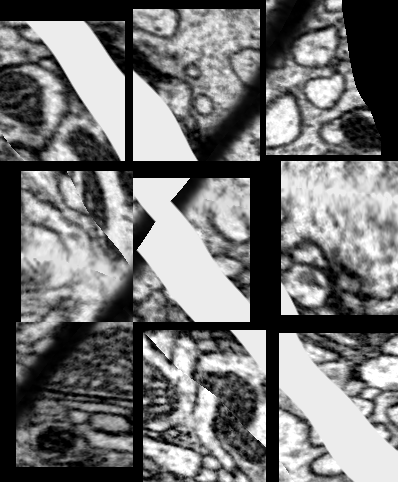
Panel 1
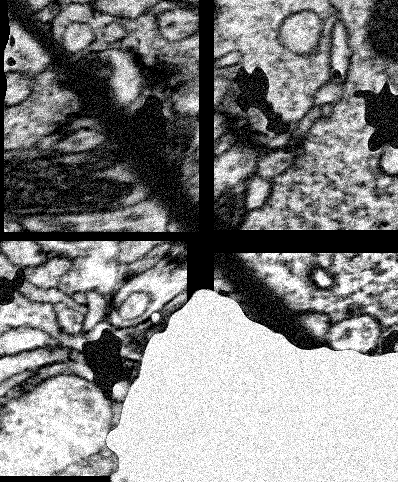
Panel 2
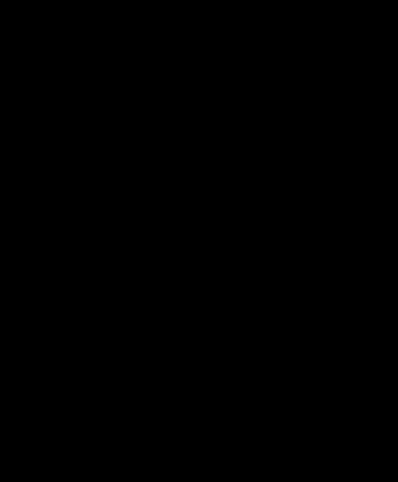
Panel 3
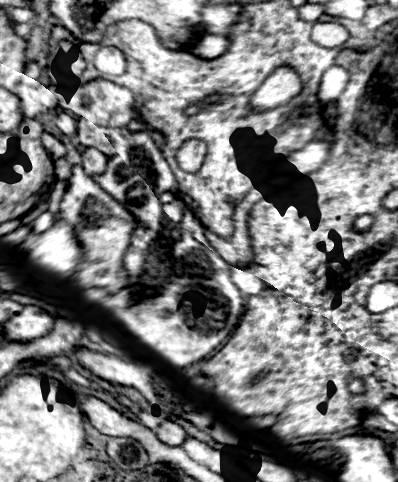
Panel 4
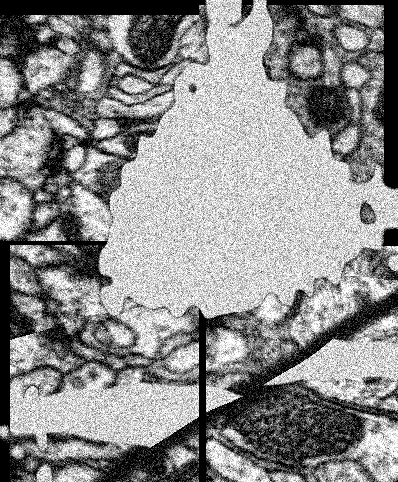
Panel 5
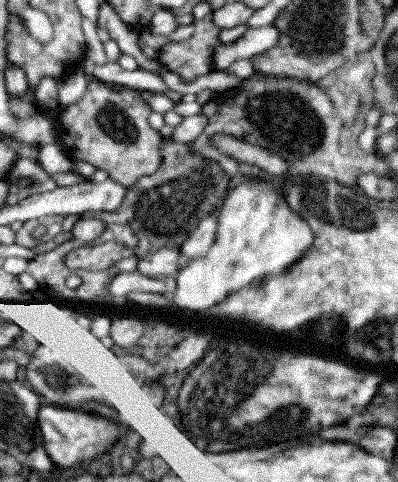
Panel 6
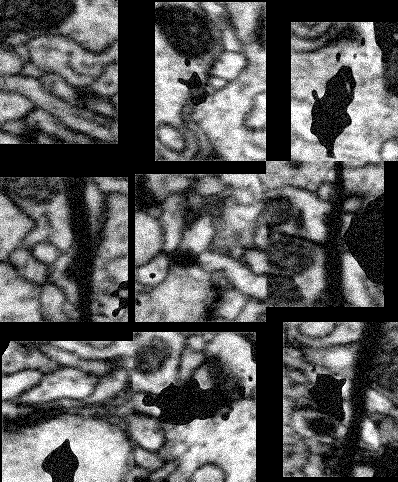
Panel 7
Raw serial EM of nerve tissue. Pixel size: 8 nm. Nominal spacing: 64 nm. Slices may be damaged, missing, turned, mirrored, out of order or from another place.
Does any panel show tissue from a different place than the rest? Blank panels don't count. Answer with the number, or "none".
6

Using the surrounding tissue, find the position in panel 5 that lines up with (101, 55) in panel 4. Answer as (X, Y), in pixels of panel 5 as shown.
(170, 70)

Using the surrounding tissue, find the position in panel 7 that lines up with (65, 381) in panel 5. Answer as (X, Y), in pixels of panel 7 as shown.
(48, 380)

